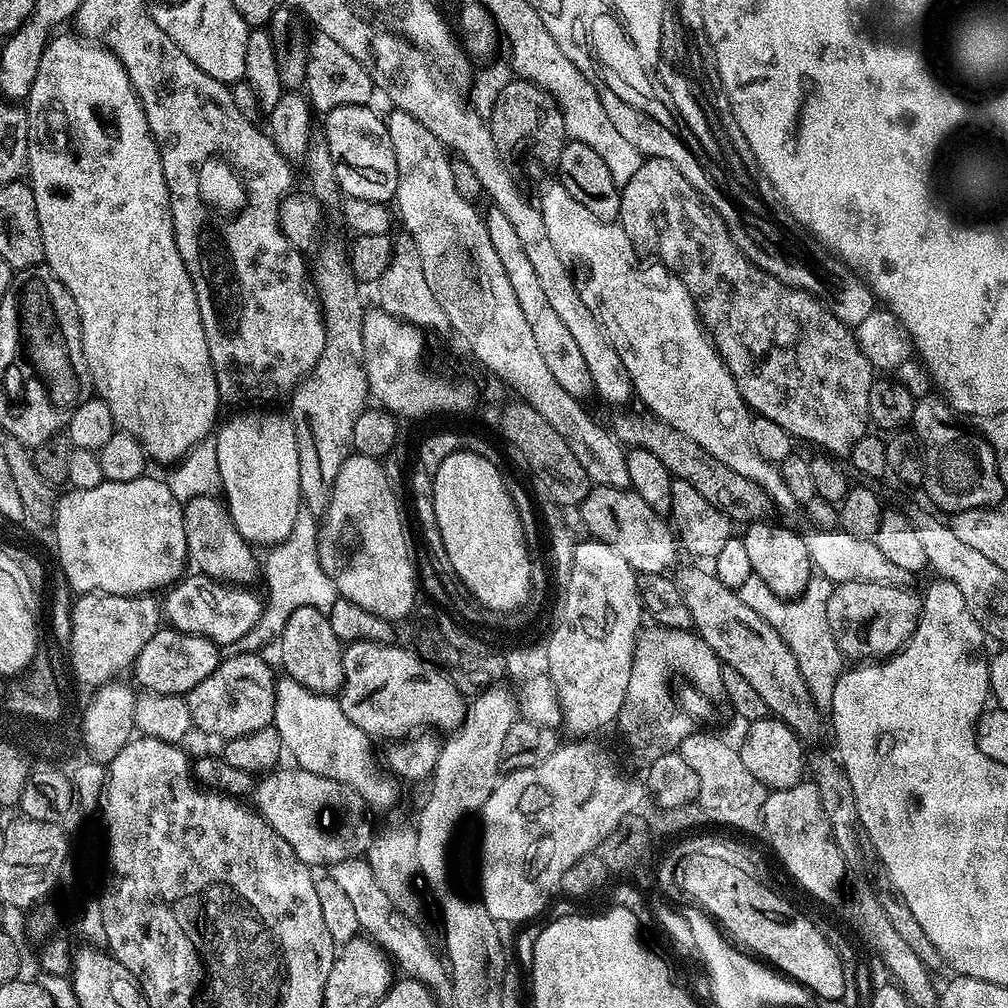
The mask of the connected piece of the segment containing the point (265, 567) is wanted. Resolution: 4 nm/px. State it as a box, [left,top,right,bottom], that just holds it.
[224,534,338,656]

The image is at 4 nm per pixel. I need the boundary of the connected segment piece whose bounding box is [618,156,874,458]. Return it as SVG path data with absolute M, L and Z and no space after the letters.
M647 157L638 166L638 171L634 173L634 178L630 178L630 182L626 182L622 186L620 194L620 219L618 221L624 233L627 234L629 241L633 245L636 244L644 252L649 252L652 258L663 264L669 272L676 273L680 280L686 286L686 290L692 296L692 301L696 303L696 313L708 333L712 338L713 344L716 345L717 352L724 359L724 365L730 370L730 374L736 380L736 384L740 388L740 395L744 397L749 405L755 406L760 410L772 410L768 408L776 408L775 415L778 417L780 425L787 429L788 433L794 438L801 436L804 440L813 440L820 447L825 448L825 453L831 454L836 458L848 458L858 440L869 431L870 421L868 419L868 399L870 398L870 386L874 379L874 369L870 361L862 354L862 350L858 346L855 335L850 334L849 329L837 316L830 314L829 309L817 297L808 295L807 292L786 286L782 282L778 282L778 278L774 278L770 274L766 274L761 268L755 268L745 256L738 250L738 246L731 240L727 231L718 229L712 225L713 217L710 215L709 209L703 200L700 199L700 193L694 190L694 186L690 186L690 182L686 182L686 178L682 178L682 174L678 174L678 166L670 166L670 162L666 162L666 158Z

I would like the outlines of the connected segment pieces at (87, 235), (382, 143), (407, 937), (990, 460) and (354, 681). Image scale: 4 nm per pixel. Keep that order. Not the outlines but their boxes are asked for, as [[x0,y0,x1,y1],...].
[[26,35,222,466],[322,104,398,202],[328,857,452,1002],[910,395,1006,514],[338,640,466,738]]

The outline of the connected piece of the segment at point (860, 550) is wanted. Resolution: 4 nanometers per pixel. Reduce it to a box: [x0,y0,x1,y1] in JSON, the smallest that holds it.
[803,528,914,588]

